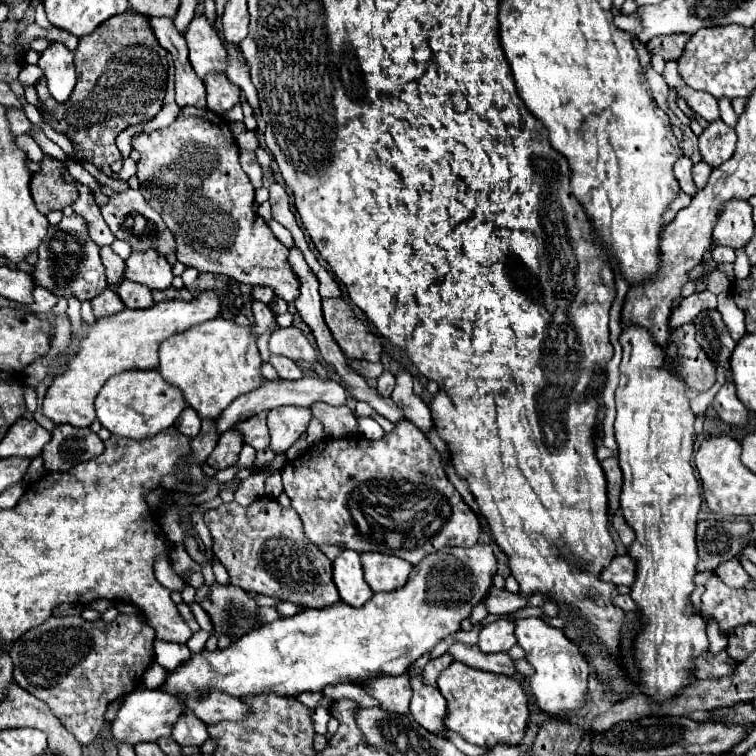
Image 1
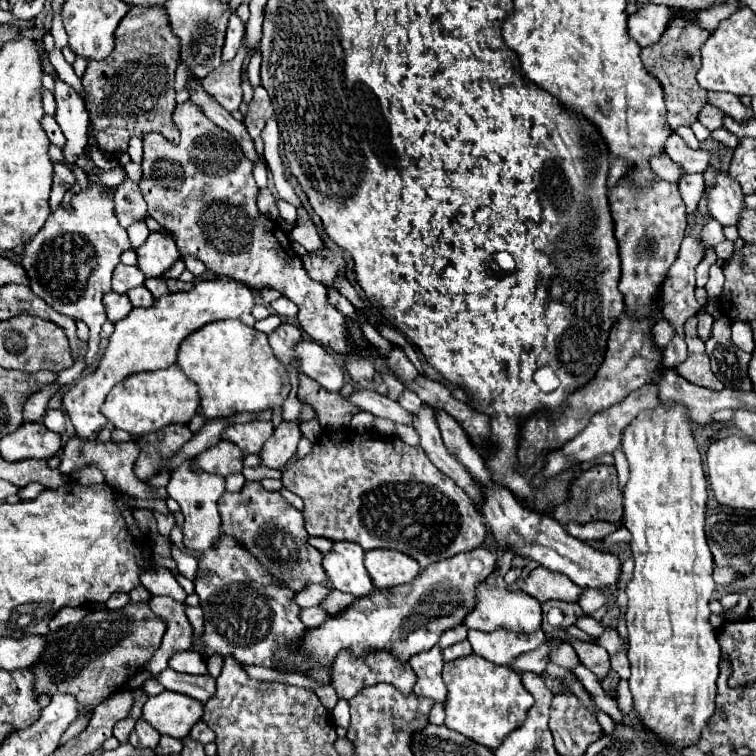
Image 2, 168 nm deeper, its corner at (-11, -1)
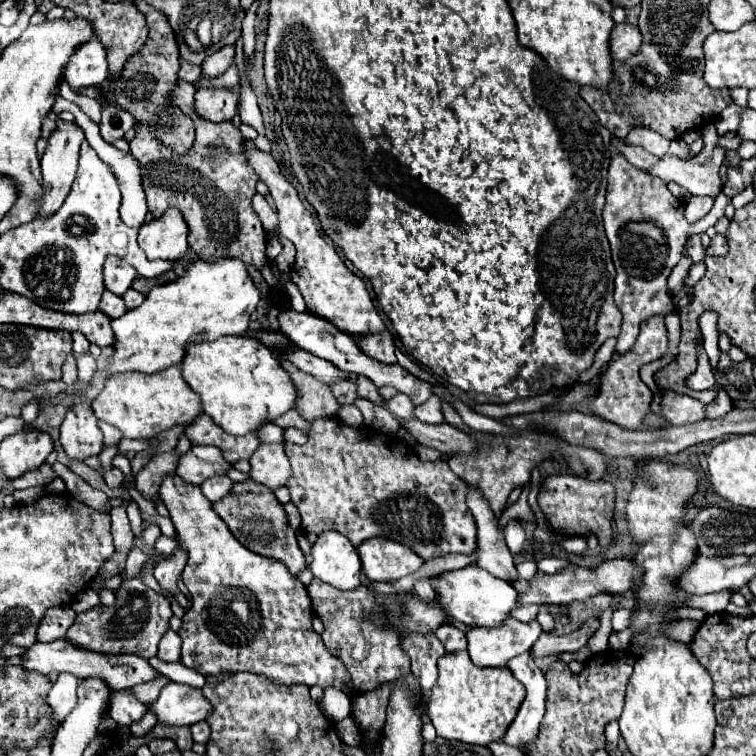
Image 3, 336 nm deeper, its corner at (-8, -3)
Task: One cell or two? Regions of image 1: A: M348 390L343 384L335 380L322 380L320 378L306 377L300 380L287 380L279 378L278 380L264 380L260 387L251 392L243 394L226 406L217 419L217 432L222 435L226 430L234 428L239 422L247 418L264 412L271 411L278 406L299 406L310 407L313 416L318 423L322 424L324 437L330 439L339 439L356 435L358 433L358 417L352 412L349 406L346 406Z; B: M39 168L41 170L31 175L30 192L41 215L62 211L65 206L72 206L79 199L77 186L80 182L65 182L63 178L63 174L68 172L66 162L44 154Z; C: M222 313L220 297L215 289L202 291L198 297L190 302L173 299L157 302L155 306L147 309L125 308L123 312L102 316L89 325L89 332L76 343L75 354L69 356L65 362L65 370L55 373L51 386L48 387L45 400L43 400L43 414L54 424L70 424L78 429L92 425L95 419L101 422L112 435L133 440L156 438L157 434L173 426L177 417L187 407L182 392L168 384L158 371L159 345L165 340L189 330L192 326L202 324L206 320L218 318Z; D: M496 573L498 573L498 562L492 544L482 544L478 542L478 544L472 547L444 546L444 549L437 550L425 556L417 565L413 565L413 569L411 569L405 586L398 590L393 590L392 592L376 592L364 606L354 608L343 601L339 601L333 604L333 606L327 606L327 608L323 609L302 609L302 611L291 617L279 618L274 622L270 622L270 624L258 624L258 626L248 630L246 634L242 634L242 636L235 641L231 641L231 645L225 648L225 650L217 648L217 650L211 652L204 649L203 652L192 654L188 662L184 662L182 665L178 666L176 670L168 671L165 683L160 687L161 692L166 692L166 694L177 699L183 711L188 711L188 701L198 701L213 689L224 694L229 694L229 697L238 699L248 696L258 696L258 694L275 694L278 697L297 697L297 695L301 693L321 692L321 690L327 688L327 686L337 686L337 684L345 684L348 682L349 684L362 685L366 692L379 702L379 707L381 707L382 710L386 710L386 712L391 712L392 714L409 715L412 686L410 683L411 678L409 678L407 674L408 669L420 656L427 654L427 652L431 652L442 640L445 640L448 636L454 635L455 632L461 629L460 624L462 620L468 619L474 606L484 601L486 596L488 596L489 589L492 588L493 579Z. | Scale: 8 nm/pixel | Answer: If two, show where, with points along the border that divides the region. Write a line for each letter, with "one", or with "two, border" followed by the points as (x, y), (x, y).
A: two, border (344, 405), (331, 405), (324, 401), (316, 401), (310, 407)
B: one
C: two, border (157, 369), (131, 369), (113, 375), (98, 390), (94, 397), (93, 407), (96, 418)
D: two, border (406, 673), (379, 675), (361, 684)

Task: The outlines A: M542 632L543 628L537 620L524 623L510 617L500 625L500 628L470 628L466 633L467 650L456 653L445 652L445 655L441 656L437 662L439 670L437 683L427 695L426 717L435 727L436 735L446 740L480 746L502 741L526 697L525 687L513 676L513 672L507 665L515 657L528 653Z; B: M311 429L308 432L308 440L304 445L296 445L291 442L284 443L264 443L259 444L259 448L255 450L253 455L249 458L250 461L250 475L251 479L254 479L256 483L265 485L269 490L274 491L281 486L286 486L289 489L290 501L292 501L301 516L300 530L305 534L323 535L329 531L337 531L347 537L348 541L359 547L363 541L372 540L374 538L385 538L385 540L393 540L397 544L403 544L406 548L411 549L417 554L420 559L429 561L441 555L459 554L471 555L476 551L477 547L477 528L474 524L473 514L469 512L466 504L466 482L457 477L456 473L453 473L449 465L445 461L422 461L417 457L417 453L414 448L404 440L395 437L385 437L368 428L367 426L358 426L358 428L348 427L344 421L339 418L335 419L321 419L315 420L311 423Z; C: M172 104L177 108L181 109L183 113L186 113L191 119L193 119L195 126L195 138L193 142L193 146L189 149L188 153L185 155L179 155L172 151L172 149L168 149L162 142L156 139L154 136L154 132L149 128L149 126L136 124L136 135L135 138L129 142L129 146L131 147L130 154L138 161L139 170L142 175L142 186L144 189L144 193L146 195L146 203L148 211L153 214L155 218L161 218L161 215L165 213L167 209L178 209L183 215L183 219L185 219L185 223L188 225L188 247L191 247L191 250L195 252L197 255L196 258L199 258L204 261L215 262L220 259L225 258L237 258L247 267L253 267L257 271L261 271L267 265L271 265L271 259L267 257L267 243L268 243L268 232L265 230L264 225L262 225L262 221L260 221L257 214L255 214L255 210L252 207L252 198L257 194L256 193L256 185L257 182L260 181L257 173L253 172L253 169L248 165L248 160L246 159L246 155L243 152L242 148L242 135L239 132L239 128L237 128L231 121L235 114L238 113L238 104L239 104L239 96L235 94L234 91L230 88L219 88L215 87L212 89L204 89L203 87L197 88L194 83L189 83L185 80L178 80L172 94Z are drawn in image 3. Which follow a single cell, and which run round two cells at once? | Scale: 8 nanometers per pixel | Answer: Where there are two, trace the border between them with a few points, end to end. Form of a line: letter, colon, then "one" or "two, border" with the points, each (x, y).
A: two, border (467, 650), (470, 660), (478, 666), (506, 667)
B: two, border (284, 443), (284, 452), (291, 467), (286, 485)
C: two, border (196, 89), (193, 95), (193, 107), (197, 113), (209, 120), (230, 120)

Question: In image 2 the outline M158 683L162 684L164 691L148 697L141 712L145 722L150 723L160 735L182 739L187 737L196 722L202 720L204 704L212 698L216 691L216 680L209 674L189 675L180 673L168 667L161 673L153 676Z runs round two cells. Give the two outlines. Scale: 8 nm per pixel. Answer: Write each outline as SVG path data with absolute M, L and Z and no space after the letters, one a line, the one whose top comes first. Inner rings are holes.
M168 667L153 676L165 690L188 695L205 704L216 691L216 680L209 674L189 675Z
M164 690L148 697L141 714L160 735L182 739L202 720L203 707L204 704L188 695Z

